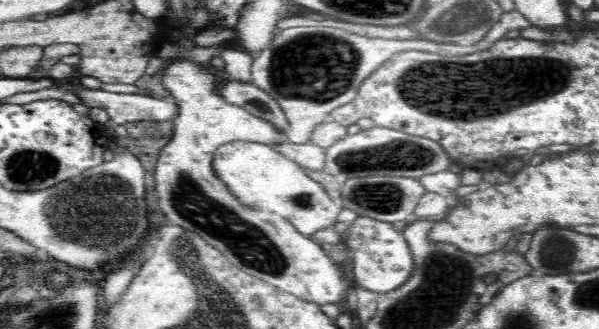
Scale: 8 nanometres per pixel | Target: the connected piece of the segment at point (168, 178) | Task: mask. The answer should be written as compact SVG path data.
M186 58L170 63L166 70L162 70L161 84L171 95L178 108L174 122L174 136L162 151L159 151L158 161L152 178L156 184L158 196L158 209L166 215L168 221L185 230L198 234L206 243L220 250L228 262L236 268L270 283L281 290L291 293L308 302L324 305L326 303L338 304L348 293L344 285L344 277L340 279L340 271L332 263L332 259L324 253L324 249L316 243L314 237L304 237L293 225L280 214L269 210L252 209L242 205L227 185L215 174L213 159L215 151L226 143L232 141L248 141L264 143L268 146L282 145L288 141L287 134L274 127L240 106L226 102L220 96L221 81L212 72L206 72L205 65Z

